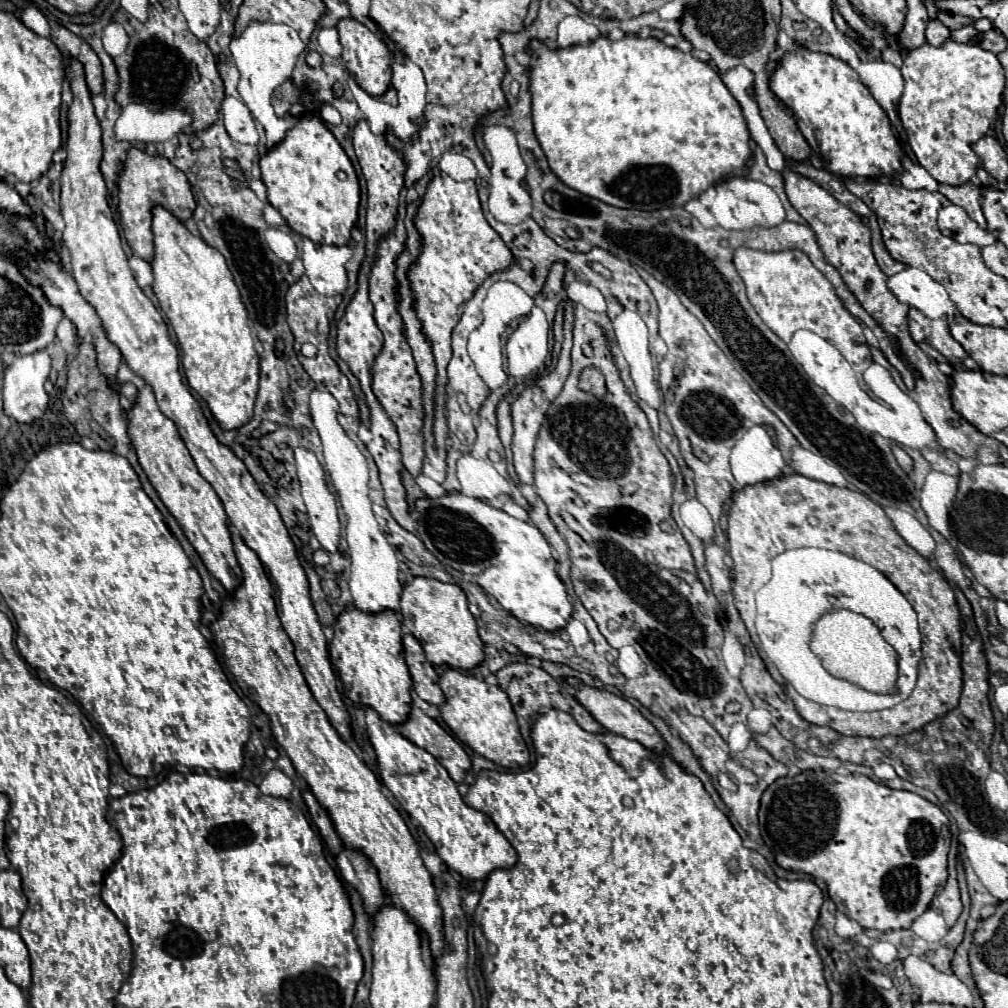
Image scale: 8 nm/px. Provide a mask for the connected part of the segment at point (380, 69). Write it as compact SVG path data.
M341 19L337 25L337 31L339 31L341 45L343 45L341 59L347 67L347 71L351 73L351 77L369 95L373 95L373 97L383 95L391 85L391 65L393 65L393 57L391 57L387 45L357 19Z

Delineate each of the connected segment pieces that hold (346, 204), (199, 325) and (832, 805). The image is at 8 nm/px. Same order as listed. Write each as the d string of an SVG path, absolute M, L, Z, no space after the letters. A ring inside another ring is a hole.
M305 113L297 121L293 129L289 129L281 143L269 149L259 159L261 179L267 187L269 203L287 219L289 227L299 235L311 239L313 243L327 243L327 245L349 245L351 229L357 221L357 207L359 207L359 181L355 169L345 155L343 147L335 139L335 135L327 129L323 119L317 113Z
M155 207L153 211L153 235L155 235L155 257L151 263L155 275L153 291L177 335L187 383L191 389L195 389L195 393L203 397L203 401L211 409L213 419L219 423L221 429L225 431L239 429L253 417L253 403L257 397L257 381L259 381L259 355L253 347L247 311L241 303L233 275L223 255L219 255L219 251L203 243L201 237L191 235L189 229L163 207Z
M803 771L795 777L779 777L761 797L759 827L767 833L763 835L765 845L783 869L823 879L837 911L855 919L863 929L907 929L947 881L947 851L951 841L947 815L915 793L889 789L867 775Z

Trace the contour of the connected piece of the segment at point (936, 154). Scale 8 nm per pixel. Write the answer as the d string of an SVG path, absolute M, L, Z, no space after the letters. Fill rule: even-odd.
M947 39L941 47L925 43L907 51L901 73L905 79L905 91L899 101L899 117L919 165L945 185L957 187L971 181L981 167L981 159L971 149L971 145L987 135L997 119L997 109L1003 99L1005 71L997 55L981 49L975 43L955 43L953 39Z

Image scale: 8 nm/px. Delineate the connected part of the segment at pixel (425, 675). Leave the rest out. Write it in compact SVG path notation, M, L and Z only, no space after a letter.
M403 635L403 649L405 649L405 661L413 677L413 687L417 695L433 705L441 705L445 701L443 691L439 687L439 677L433 669L433 665L425 659L421 643L413 635Z

